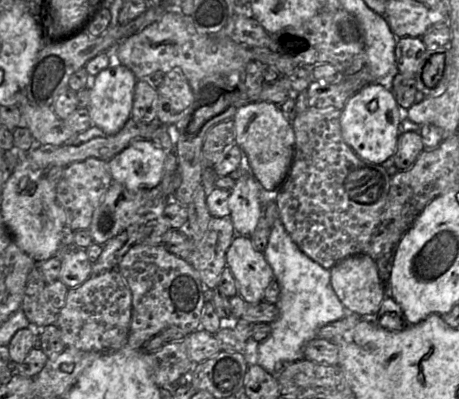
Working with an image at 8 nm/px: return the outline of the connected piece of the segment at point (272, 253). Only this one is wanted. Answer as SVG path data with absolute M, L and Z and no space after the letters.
M280 218L272 226L263 255L279 285L279 299L275 304L279 317L270 323L270 335L258 343L257 364L276 376L284 364L304 359L305 345L317 337L323 326L342 319L347 310L332 288L330 269L323 268L299 249Z

